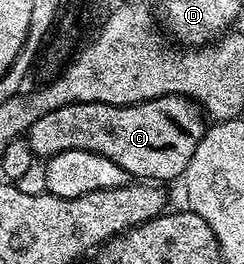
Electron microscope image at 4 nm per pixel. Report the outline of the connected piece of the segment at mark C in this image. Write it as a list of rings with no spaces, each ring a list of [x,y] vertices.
[[[163,95],[125,107],[105,103],[62,105],[62,109],[46,113],[46,117],[38,117],[27,131],[26,140],[32,154],[44,161],[51,155],[82,149],[110,157],[110,161],[122,165],[133,180],[164,181],[160,179],[179,180],[183,176],[205,130],[206,116],[195,99]]]

